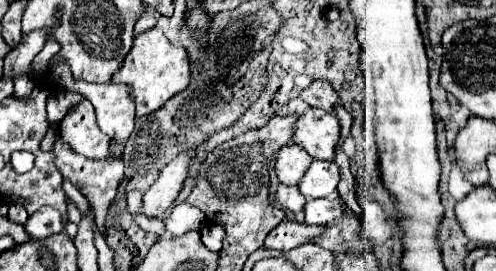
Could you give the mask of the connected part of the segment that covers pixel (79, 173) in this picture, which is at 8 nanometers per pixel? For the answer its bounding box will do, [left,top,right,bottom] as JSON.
[54,139,124,237]

